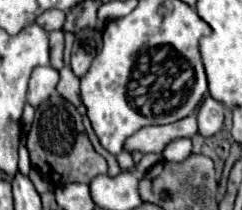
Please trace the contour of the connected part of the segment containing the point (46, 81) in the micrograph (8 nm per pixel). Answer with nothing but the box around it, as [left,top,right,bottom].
[27,65,59,107]

